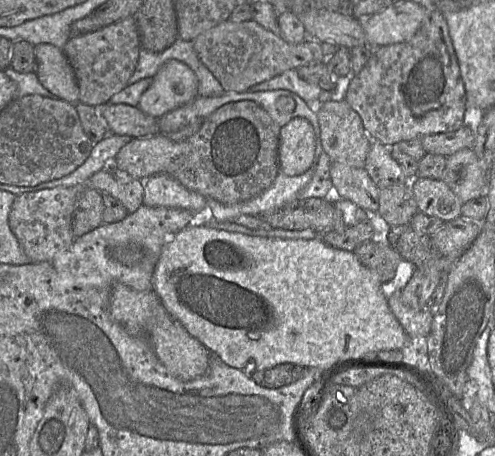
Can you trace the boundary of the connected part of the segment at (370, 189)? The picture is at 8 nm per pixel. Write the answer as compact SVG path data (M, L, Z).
M331 161L330 177L338 199L349 200L371 215L378 214L380 190L365 168Z

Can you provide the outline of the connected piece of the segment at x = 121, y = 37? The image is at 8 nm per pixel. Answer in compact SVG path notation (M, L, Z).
M134 16L127 17L93 32L71 36L63 47L63 52L70 62L79 86L79 101L100 109L109 103L111 97L122 91L134 72L139 59L141 44L138 27Z

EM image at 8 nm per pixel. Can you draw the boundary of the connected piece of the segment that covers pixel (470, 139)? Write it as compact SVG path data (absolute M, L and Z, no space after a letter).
M466 124L452 132L430 134L421 138L421 143L428 154L449 157L462 149L473 148L475 133Z

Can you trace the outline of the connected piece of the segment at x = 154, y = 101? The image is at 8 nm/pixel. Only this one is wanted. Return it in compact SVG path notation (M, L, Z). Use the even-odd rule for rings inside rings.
M172 59L162 65L149 88L141 95L138 107L160 119L166 113L198 97L198 79L183 62Z

